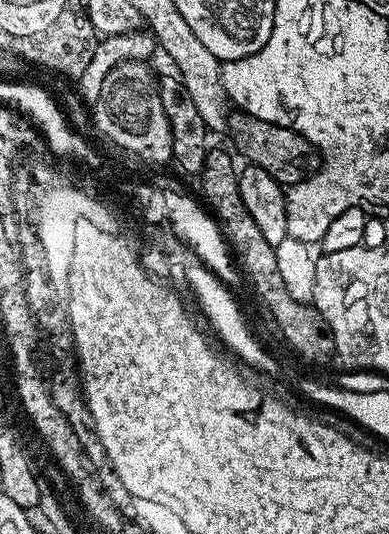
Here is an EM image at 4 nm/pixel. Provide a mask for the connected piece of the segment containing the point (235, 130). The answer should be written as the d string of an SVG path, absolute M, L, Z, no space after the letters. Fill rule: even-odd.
M237 109L229 116L226 127L236 149L251 163L254 168L265 169L275 177L275 181L282 185L302 183L315 167L315 152L299 133L287 129L283 125L256 119L246 111Z

